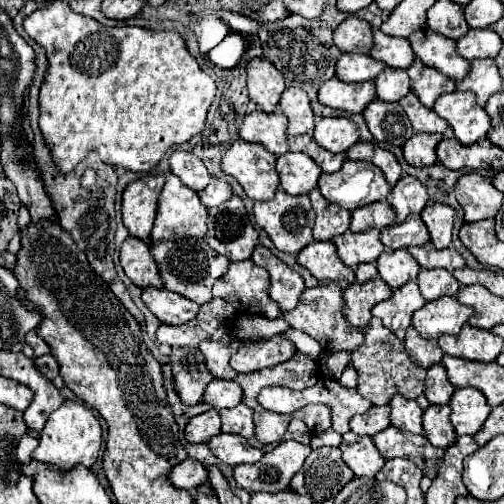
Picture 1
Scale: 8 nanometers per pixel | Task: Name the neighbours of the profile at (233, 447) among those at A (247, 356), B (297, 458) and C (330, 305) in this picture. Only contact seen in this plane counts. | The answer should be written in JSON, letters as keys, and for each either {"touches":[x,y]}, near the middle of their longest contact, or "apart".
{"A":"apart","B":{"touches":[251,462]},"C":"apart"}

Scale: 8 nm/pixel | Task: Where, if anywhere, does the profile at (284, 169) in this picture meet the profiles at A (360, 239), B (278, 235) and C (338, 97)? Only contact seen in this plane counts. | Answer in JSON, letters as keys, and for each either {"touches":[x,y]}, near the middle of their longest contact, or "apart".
{"A":"apart","B":{"touches":[291,194]},"C":"apart"}

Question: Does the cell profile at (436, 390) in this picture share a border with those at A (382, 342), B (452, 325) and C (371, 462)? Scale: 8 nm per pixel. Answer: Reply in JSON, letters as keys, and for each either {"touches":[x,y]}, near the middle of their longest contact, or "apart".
{"A":{"touches":[424,382]},"B":"apart","C":"apart"}

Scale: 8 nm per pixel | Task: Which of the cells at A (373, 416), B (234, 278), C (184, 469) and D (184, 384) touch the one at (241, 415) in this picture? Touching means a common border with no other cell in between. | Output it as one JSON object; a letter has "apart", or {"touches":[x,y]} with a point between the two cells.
{"A":"apart","B":"apart","C":"apart","D":"apart"}

